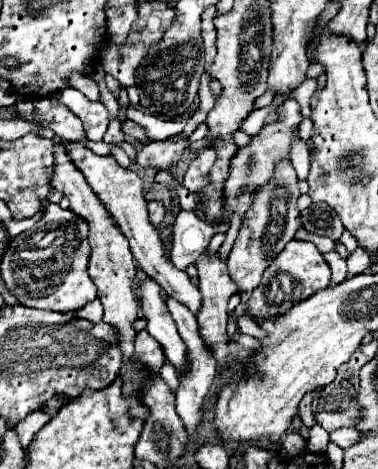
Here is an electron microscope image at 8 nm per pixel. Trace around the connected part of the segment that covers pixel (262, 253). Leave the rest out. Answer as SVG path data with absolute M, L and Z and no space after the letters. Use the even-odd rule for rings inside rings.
M278 159L272 179L254 191L252 205L244 215L242 229L228 255L228 271L232 281L240 287L243 303L248 302L252 291L258 287L260 277L266 271L266 267L272 263L272 259L286 247L288 241L294 239L294 233L300 227L298 197L300 197L298 177L290 159Z

